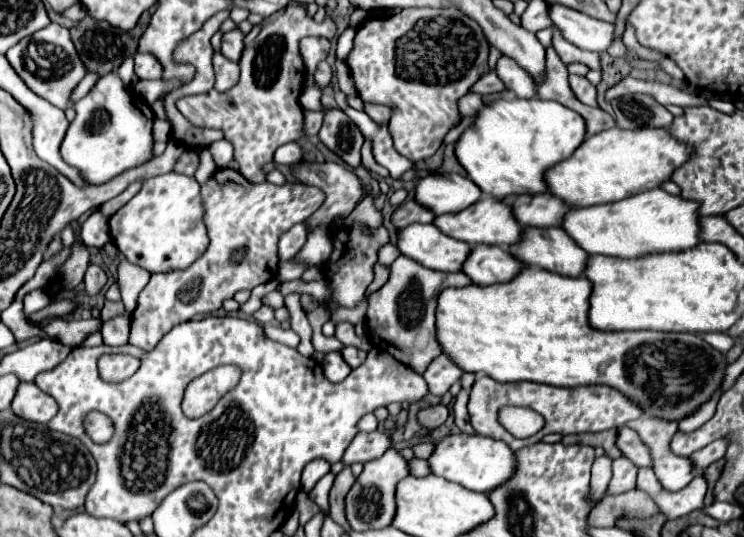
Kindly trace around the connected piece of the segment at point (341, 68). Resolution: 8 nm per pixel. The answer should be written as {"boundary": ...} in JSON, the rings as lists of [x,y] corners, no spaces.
{"boundary":[[[336,60],[336,64],[334,64],[334,76],[336,76],[338,86],[340,86],[342,92],[352,94],[352,96],[358,94],[356,88],[354,88],[354,82],[352,82],[352,78],[350,78],[350,72],[348,72],[348,68],[346,68],[346,64],[344,64],[342,60]]]}

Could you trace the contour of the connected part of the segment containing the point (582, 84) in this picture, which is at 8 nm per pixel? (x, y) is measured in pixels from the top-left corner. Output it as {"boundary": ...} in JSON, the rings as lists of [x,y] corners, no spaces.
{"boundary":[[[570,76],[570,88],[574,96],[584,102],[586,106],[598,106],[596,104],[596,88],[584,78],[584,76]]]}

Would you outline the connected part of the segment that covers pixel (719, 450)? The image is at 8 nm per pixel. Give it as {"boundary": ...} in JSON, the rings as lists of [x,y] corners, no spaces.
{"boundary":[[[718,438],[716,442],[710,442],[708,446],[696,450],[690,458],[694,460],[694,464],[696,464],[698,468],[704,470],[704,468],[708,468],[712,462],[720,460],[720,458],[726,454],[726,448],[728,448],[728,438]]]}

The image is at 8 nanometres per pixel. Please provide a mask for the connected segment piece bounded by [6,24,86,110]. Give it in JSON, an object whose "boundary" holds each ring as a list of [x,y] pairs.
{"boundary":[[[50,24],[36,34],[22,38],[16,46],[12,46],[6,52],[8,62],[16,70],[16,74],[28,84],[28,88],[38,94],[40,98],[48,100],[54,106],[60,106],[66,110],[70,106],[70,92],[76,88],[76,84],[84,78],[84,64],[78,58],[76,48],[72,46],[68,28],[60,24]]]}

